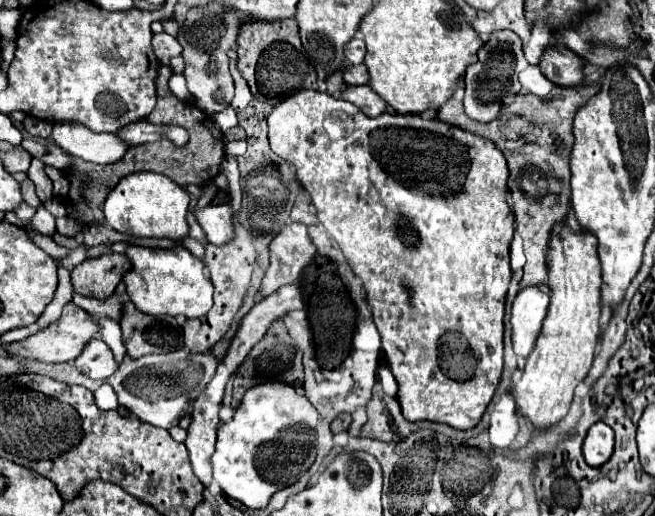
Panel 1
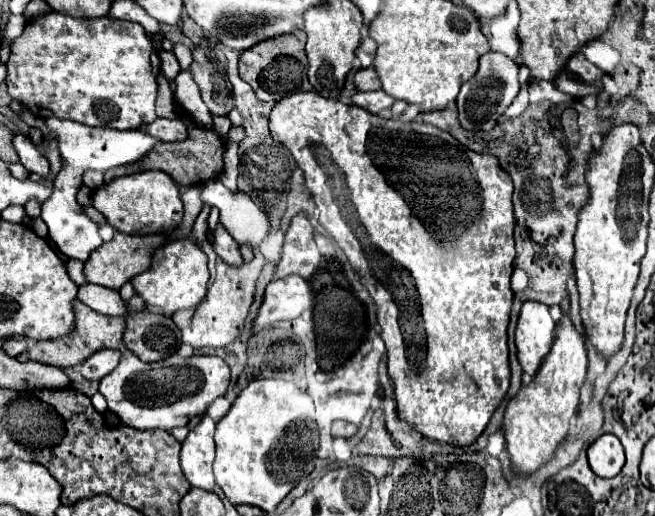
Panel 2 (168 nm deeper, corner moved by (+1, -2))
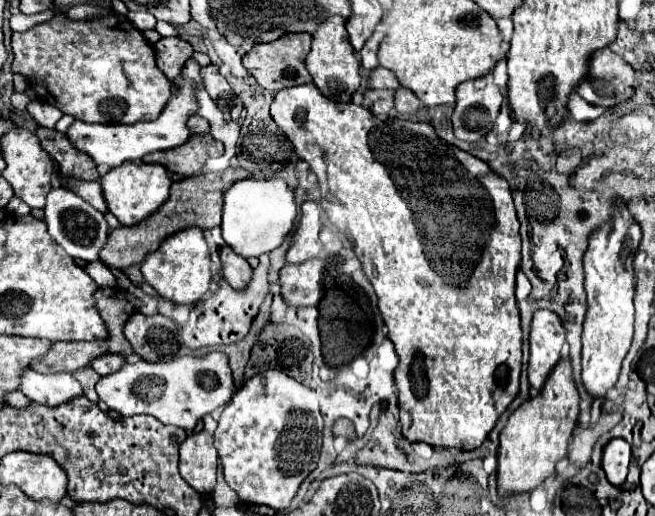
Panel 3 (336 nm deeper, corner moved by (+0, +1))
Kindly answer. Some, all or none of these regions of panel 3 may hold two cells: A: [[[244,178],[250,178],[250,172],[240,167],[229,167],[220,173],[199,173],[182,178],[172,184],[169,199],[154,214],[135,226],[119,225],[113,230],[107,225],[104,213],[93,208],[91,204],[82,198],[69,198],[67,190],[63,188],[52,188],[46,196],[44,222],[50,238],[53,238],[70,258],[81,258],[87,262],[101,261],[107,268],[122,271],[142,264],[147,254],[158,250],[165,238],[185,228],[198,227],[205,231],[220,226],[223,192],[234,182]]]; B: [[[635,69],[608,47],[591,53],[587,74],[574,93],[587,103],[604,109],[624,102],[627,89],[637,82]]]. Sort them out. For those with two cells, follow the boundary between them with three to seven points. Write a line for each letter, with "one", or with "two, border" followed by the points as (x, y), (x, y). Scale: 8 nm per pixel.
A: two, border (110, 230), (104, 244), (98, 251), (99, 260)
B: one

